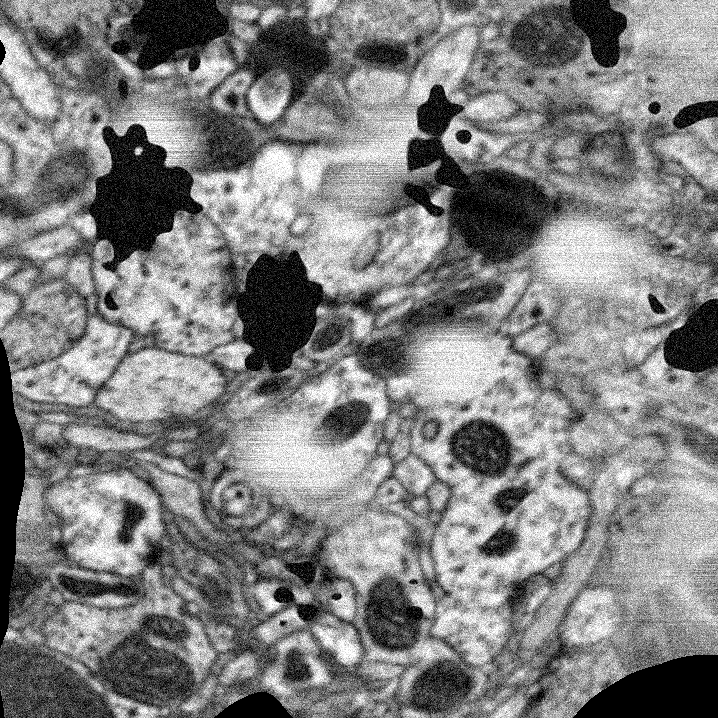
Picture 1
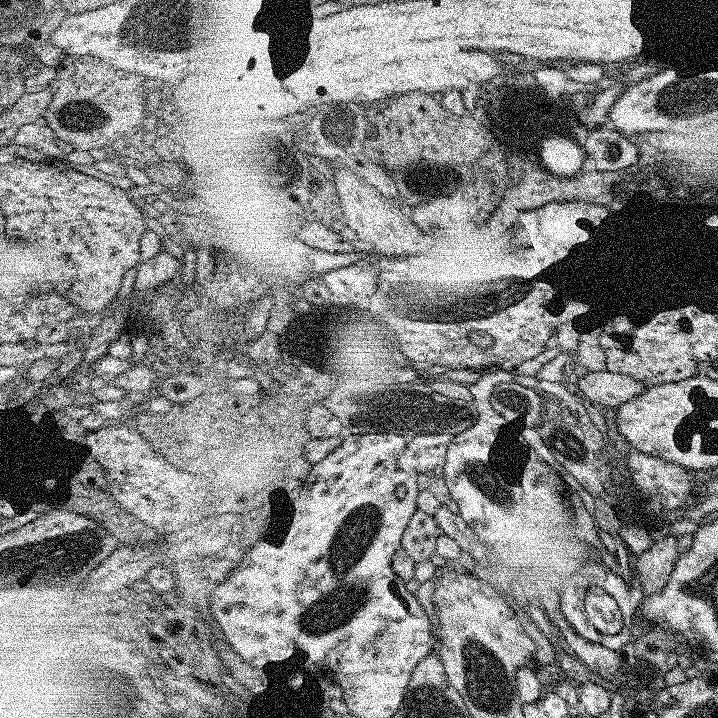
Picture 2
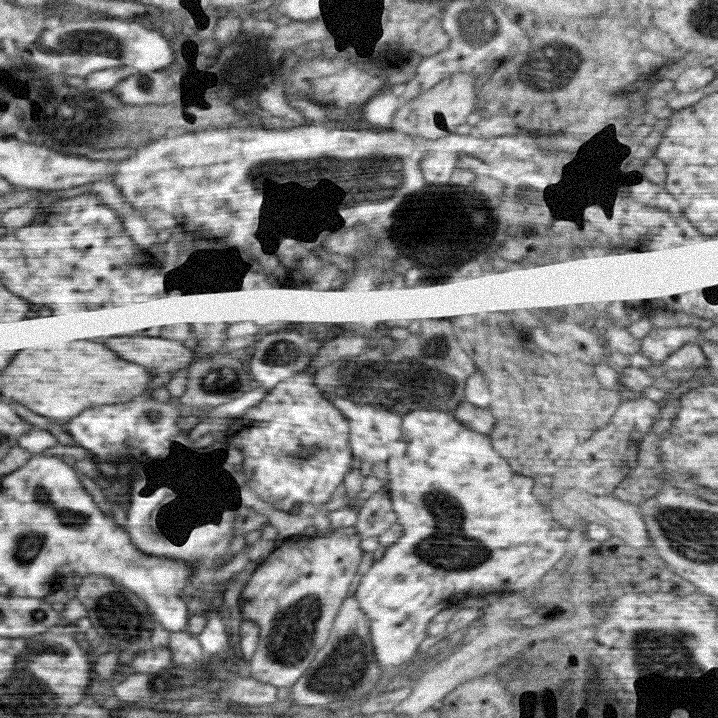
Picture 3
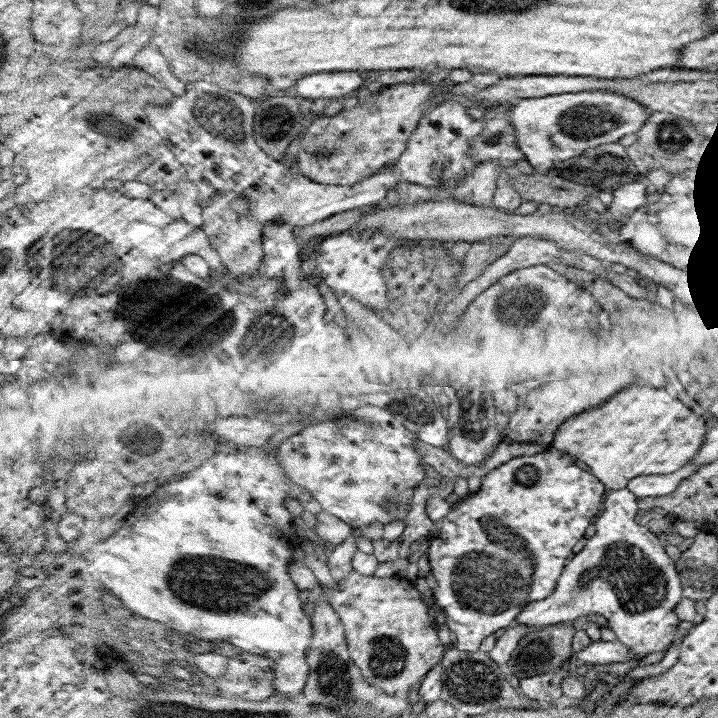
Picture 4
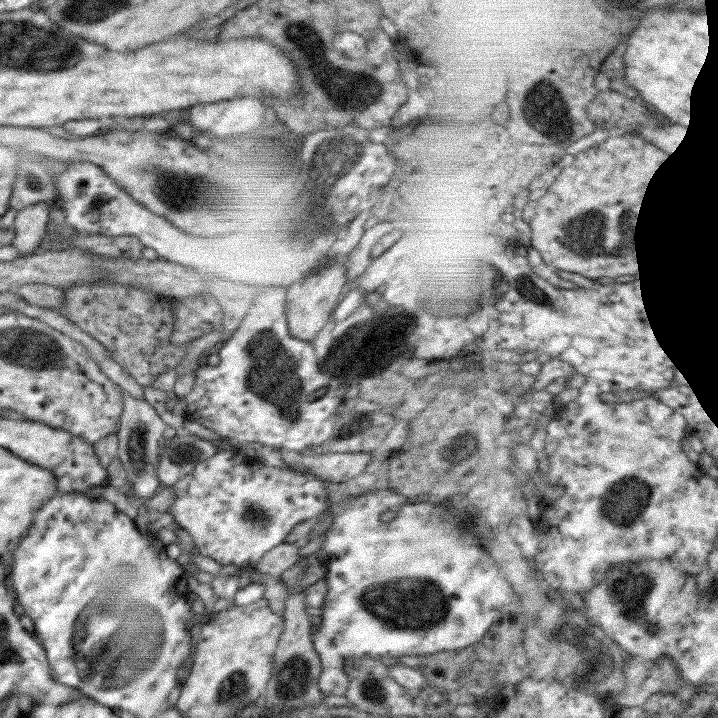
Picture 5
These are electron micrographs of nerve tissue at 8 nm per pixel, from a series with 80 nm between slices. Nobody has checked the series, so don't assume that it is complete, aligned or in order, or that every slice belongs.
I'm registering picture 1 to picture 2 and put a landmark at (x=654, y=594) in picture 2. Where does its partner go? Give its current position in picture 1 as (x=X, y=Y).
(x=185, y=512)

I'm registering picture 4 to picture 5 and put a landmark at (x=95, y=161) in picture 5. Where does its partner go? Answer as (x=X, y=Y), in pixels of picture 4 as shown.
(x=439, y=109)

